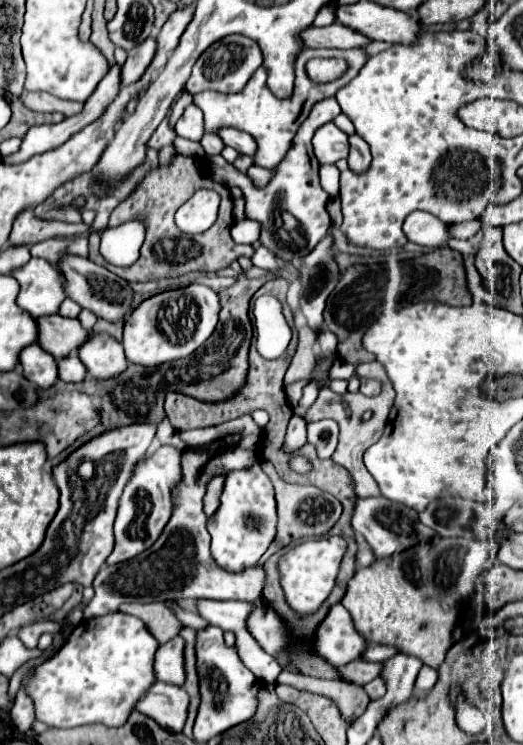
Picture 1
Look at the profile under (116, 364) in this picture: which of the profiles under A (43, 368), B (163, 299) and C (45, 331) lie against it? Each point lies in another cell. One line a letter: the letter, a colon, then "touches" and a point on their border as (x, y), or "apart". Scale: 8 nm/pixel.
A: apart
B: touches (124, 353)
C: touches (85, 342)

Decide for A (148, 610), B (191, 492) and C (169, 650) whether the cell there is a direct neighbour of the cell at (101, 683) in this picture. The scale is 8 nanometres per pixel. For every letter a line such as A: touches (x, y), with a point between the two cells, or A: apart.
A: touches (142, 622)
B: touches (100, 615)
C: touches (153, 663)

